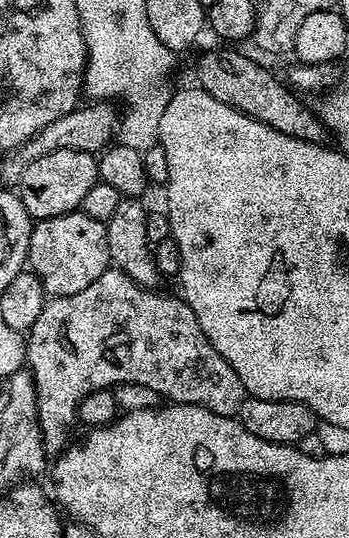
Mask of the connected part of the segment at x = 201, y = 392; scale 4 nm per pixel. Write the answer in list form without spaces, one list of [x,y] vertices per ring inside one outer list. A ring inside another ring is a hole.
[[[107,268],[100,277],[92,280],[92,284],[88,284],[88,288],[84,288],[84,292],[76,292],[72,296],[64,296],[63,298],[51,297],[47,301],[46,307],[40,312],[40,316],[36,316],[36,324],[32,324],[32,328],[25,335],[26,366],[36,388],[38,423],[47,451],[61,452],[66,449],[71,441],[70,429],[79,421],[79,406],[86,396],[97,390],[109,390],[120,384],[145,384],[147,388],[152,388],[152,392],[156,392],[170,404],[199,406],[205,410],[216,412],[225,418],[233,418],[237,415],[238,409],[242,406],[242,401],[248,397],[244,384],[240,384],[240,376],[236,376],[232,364],[228,364],[228,360],[224,360],[224,356],[220,356],[220,352],[216,352],[216,348],[212,348],[208,336],[204,336],[204,332],[200,328],[200,320],[196,320],[196,312],[192,312],[192,308],[188,308],[185,298],[181,296],[173,298],[170,294],[157,294],[158,292],[157,289],[136,284],[120,269]]]

